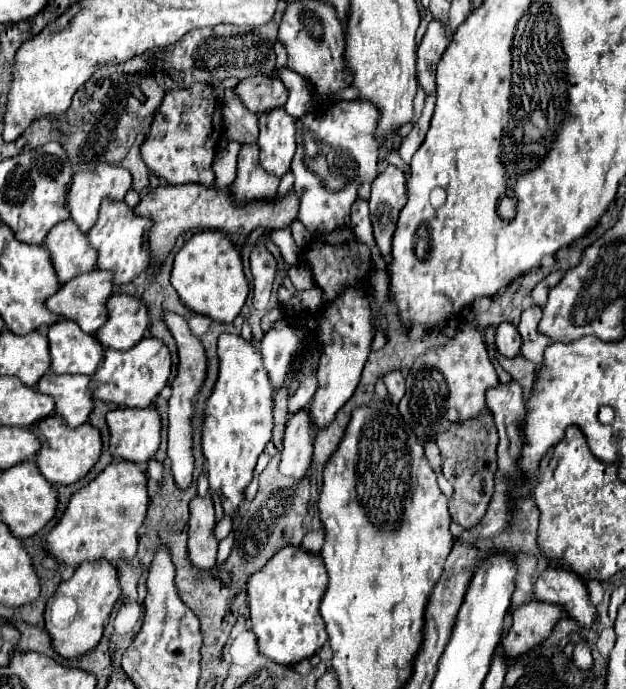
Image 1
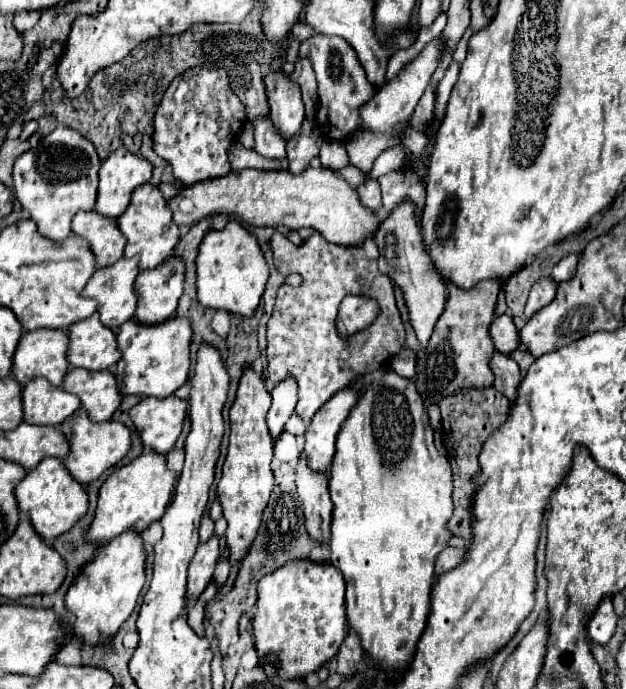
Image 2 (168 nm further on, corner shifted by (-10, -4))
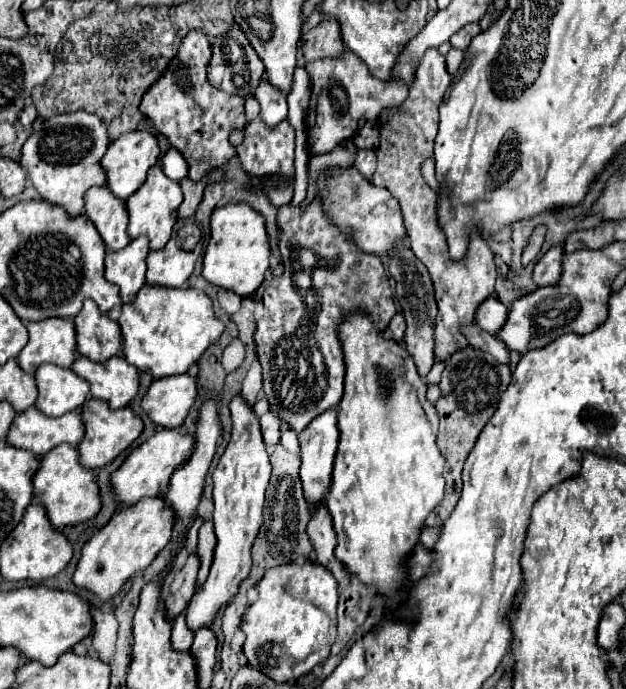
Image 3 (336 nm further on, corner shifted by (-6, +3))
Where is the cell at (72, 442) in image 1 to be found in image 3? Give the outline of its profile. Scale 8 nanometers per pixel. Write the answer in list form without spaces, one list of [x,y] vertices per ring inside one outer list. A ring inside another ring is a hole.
[[[98,398],[86,400],[86,404],[82,406],[82,414],[84,414],[84,420],[86,420],[86,436],[78,444],[78,450],[80,450],[82,466],[90,468],[90,470],[96,470],[96,468],[102,468],[102,466],[110,464],[144,430],[144,422],[136,412],[132,412],[128,406],[112,410],[106,400],[98,400]]]

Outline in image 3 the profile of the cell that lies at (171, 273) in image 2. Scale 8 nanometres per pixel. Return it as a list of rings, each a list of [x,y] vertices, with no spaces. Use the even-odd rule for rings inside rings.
[[[174,234],[174,238],[170,238],[164,250],[152,250],[148,254],[146,282],[170,288],[182,288],[190,278],[200,252],[202,244],[198,244],[194,250],[184,250],[178,234]]]

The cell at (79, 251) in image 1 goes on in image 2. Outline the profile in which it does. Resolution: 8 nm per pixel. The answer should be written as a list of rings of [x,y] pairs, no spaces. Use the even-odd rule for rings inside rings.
[[[82,211],[72,219],[72,233],[88,241],[98,269],[108,267],[122,257],[126,239],[122,239],[116,219],[102,219],[96,211]]]

